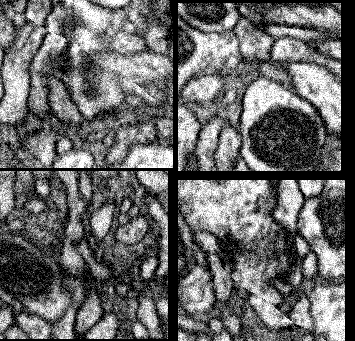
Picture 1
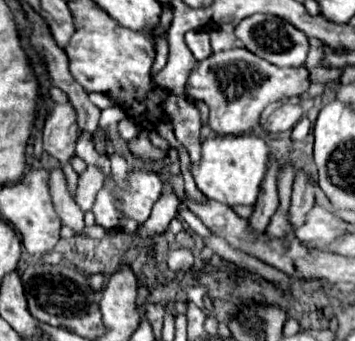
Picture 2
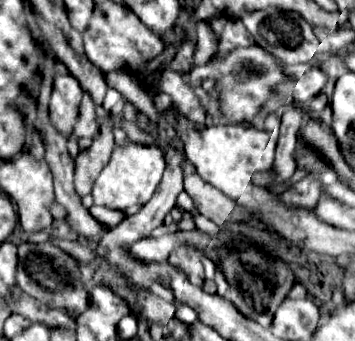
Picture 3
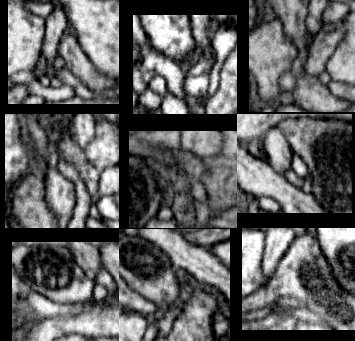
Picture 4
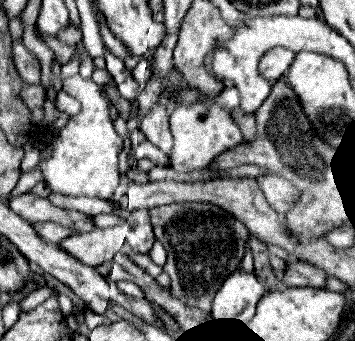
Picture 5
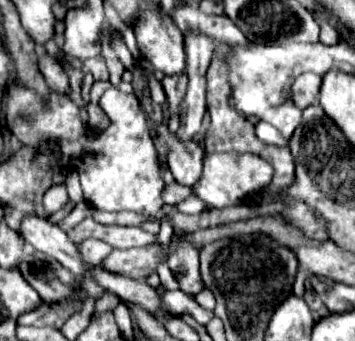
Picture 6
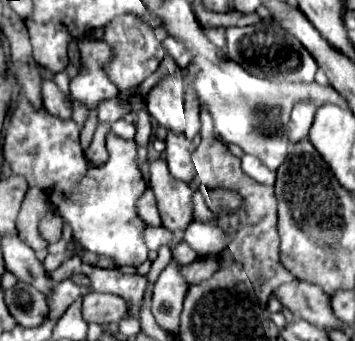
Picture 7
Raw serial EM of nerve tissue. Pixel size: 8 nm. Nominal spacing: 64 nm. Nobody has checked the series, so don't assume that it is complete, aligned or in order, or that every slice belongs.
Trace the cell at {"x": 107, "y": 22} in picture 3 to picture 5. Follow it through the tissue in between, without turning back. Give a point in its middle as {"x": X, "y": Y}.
{"x": 73, "y": 36}

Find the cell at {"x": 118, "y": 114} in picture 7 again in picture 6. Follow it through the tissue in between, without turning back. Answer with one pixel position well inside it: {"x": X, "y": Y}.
{"x": 97, "y": 66}

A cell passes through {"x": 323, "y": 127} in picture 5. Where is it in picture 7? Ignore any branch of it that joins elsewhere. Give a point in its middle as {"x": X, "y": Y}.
{"x": 338, "y": 138}

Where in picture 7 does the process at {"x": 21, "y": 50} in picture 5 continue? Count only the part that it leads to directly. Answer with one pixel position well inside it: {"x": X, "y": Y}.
{"x": 56, "y": 102}

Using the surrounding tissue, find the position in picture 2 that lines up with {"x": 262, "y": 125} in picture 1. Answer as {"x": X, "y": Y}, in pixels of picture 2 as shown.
{"x": 336, "y": 155}

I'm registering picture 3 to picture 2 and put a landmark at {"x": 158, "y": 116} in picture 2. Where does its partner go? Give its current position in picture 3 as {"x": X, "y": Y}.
{"x": 164, "y": 101}

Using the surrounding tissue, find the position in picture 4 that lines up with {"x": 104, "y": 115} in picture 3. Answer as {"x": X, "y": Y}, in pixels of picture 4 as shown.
{"x": 99, "y": 220}

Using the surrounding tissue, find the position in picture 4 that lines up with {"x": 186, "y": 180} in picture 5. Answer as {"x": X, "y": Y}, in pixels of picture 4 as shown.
{"x": 100, "y": 98}

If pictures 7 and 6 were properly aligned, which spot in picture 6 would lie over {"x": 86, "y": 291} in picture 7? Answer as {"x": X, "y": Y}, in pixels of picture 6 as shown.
{"x": 103, "y": 252}

